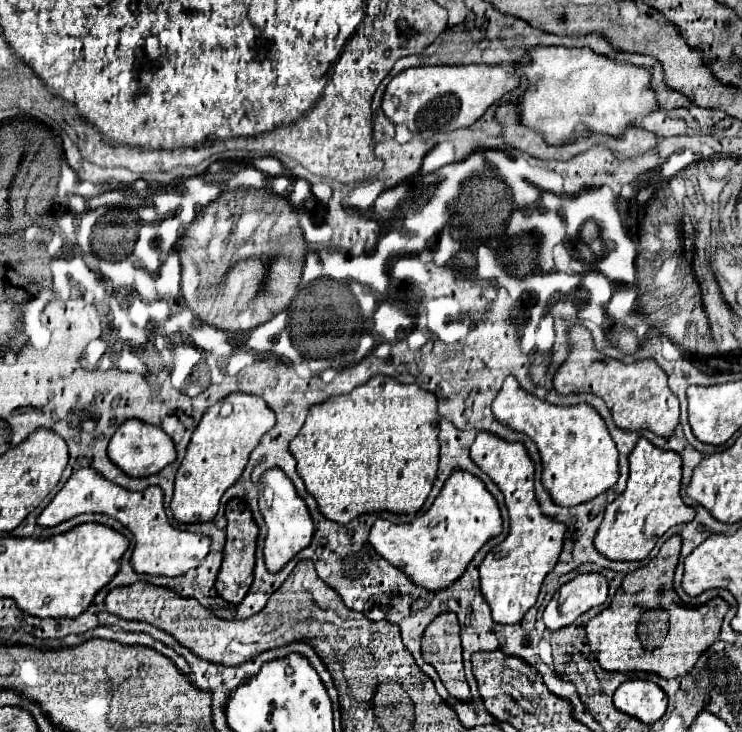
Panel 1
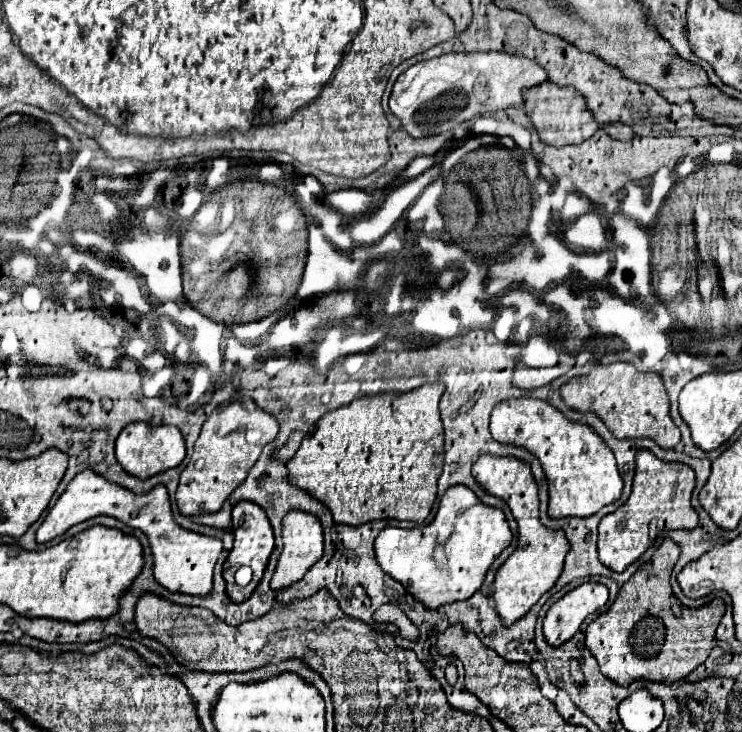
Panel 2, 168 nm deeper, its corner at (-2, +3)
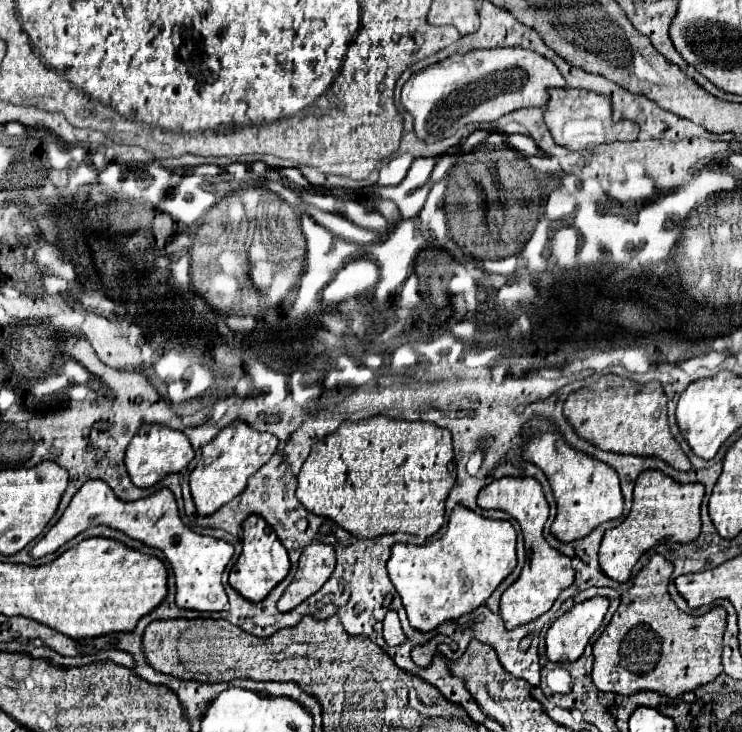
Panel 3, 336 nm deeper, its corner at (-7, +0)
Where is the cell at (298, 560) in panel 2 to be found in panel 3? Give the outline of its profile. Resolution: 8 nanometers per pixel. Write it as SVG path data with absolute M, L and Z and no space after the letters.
M318 540L306 544L296 568L296 576L278 600L278 610L288 612L300 602L304 602L310 594L318 592L326 578L330 578L330 574L334 572L334 564L336 558L330 544Z

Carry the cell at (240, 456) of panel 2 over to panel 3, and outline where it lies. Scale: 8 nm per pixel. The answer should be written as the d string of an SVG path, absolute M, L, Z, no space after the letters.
M234 420L224 426L214 440L202 448L202 458L198 466L190 472L190 492L196 504L198 516L210 516L232 498L236 498L244 488L248 478L266 464L278 448L278 438L268 432L258 432L244 420Z

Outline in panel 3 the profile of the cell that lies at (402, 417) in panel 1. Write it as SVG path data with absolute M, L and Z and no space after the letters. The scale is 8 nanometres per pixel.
M378 414L358 422L344 420L336 432L326 436L326 444L316 444L312 448L298 474L296 498L308 512L334 520L350 534L356 534L356 538L374 538L392 532L408 532L426 538L440 530L444 522L444 502L454 482L456 462L452 434L446 428Z

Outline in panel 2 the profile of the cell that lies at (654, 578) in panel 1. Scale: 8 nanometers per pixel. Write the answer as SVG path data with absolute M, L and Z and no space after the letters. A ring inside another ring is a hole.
M663 539L663 543L655 549L653 557L639 567L639 571L619 589L615 603L609 611L601 613L593 623L589 623L585 635L585 645L593 653L599 663L601 673L617 685L627 687L637 679L673 683L685 679L695 667L699 667L715 645L715 629L725 613L725 605L721 599L713 599L701 609L689 609L681 617L673 613L673 591L669 585L671 569L679 559L679 547L671 539ZM649 615L657 615L661 619L661 627L665 627L665 639L661 639L661 647L657 647L657 655L653 651L645 651L645 643L641 643L641 619L649 619Z

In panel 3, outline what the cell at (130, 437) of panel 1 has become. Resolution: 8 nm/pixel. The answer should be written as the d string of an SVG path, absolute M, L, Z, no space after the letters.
M148 424L148 426L140 426L138 432L134 434L132 442L126 448L124 462L126 462L132 482L138 488L150 488L156 482L160 482L164 476L186 468L192 458L194 458L192 444L180 430L174 430L168 426L158 426L158 424Z

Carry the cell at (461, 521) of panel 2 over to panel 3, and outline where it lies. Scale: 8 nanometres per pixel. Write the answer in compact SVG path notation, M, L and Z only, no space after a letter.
M458 504L452 514L446 532L424 546L416 544L394 544L390 560L386 564L392 584L396 586L402 604L408 612L408 620L416 630L430 632L444 620L456 620L462 614L472 612L480 604L488 600L488 596L496 590L496 586L514 570L516 566L516 530L508 520L488 520L470 508Z

